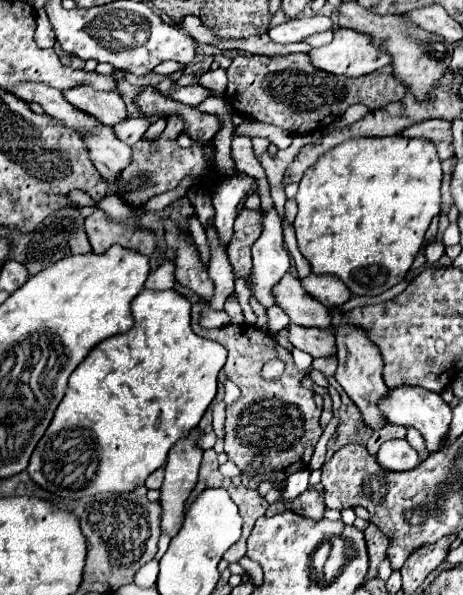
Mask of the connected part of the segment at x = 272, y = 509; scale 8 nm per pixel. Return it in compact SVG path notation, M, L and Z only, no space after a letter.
M309 488L309 490L305 490L301 496L297 496L293 500L277 500L277 502L273 502L269 506L265 516L273 516L273 514L279 514L283 510L295 510L301 516L307 516L307 518L313 518L313 520L321 520L323 512L325 512L323 492L319 492L315 488Z

